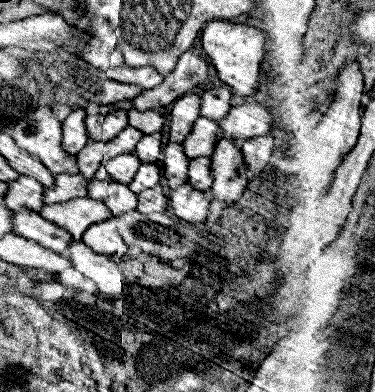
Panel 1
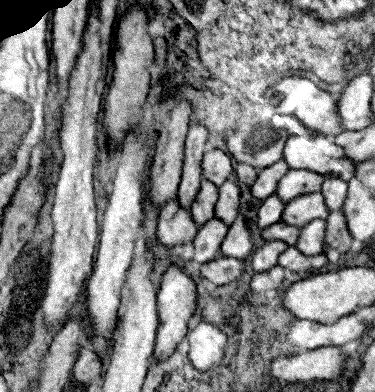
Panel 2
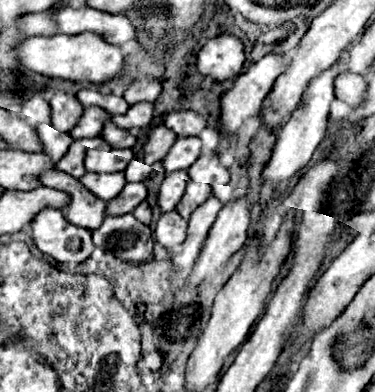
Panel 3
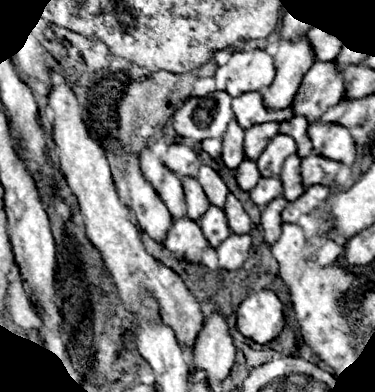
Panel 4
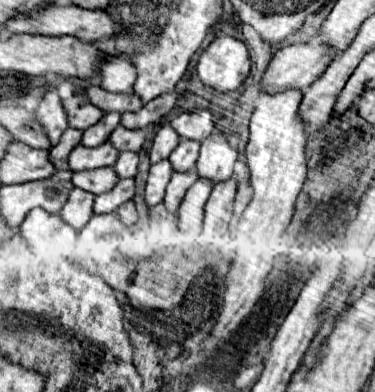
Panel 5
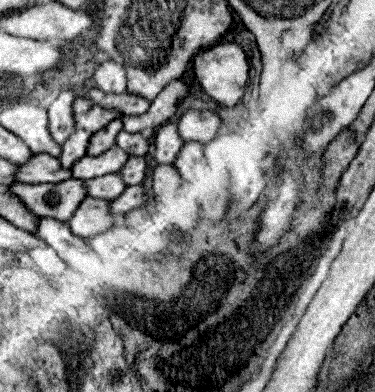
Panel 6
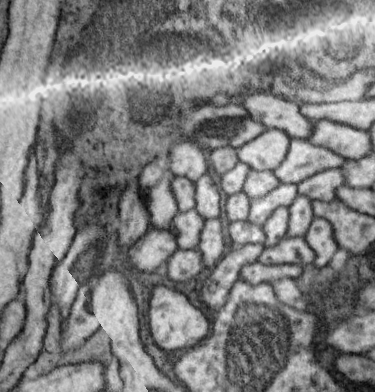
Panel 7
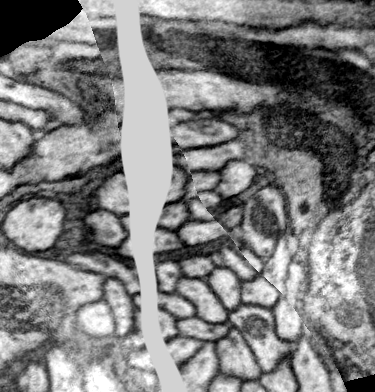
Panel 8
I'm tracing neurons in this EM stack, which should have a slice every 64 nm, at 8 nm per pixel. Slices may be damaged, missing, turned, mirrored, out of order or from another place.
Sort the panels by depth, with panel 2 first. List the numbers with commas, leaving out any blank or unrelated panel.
2, 3, 4, 5, 8, 6, 7, 1

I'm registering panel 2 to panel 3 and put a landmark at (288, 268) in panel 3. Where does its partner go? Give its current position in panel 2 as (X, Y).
(89, 175)

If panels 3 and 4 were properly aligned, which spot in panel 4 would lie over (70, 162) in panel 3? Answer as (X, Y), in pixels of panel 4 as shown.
(299, 124)

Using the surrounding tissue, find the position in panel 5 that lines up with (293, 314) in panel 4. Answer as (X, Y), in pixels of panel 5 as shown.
(201, 39)

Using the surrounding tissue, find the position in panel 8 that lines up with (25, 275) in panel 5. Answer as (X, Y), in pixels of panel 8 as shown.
(334, 307)

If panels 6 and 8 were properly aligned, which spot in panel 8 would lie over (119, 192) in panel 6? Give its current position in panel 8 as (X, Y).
(223, 268)

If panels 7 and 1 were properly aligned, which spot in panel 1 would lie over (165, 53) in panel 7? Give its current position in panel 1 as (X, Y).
(161, 318)

